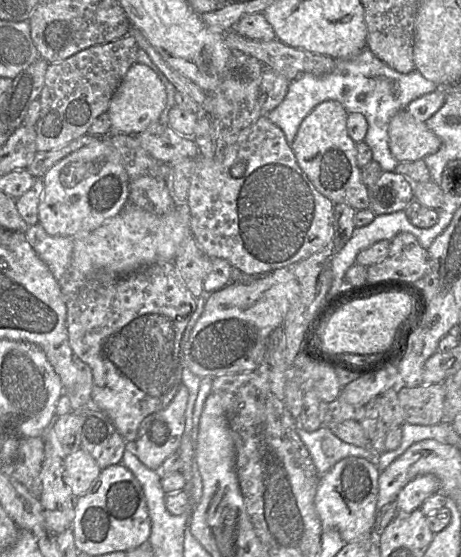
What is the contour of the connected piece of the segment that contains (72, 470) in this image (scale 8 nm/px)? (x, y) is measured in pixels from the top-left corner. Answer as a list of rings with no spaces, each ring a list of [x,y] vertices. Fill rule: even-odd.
[[[81,448],[63,459],[63,481],[75,499],[90,489],[101,470],[93,457]]]

